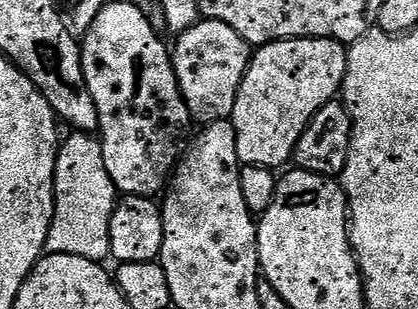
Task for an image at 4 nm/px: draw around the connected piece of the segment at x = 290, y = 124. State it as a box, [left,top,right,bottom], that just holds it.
[231,39,348,169]

